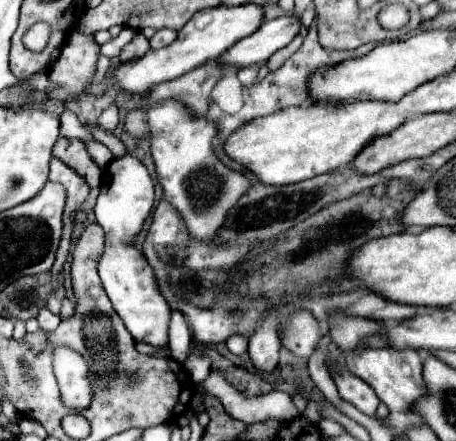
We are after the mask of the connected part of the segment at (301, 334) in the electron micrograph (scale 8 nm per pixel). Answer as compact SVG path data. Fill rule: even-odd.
M306 310L296 312L290 316L286 326L284 348L288 348L300 358L308 358L316 348L318 336L320 336L320 330L318 330L316 318Z

